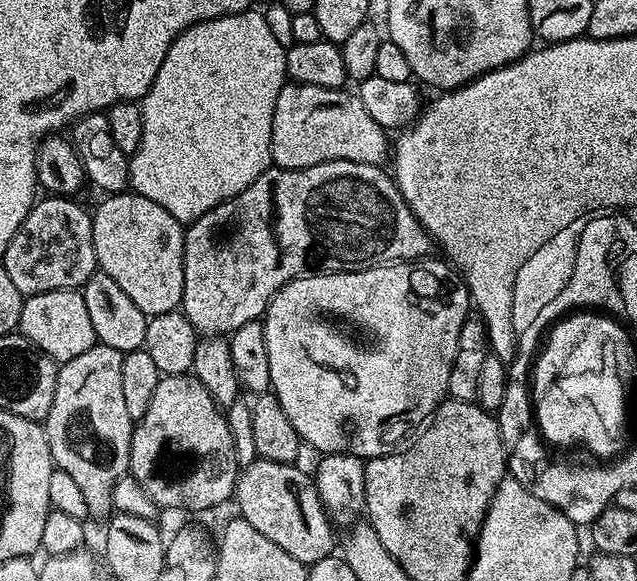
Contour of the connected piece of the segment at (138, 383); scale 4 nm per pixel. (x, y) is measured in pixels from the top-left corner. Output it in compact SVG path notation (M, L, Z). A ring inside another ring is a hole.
M100 342L87 350L87 354L79 354L79 358L66 360L58 367L55 396L51 398L51 410L43 421L45 437L56 471L66 472L78 484L90 517L108 517L113 512L113 483L128 473L135 422L143 418L161 377L151 354L138 350L123 355L119 350Z

